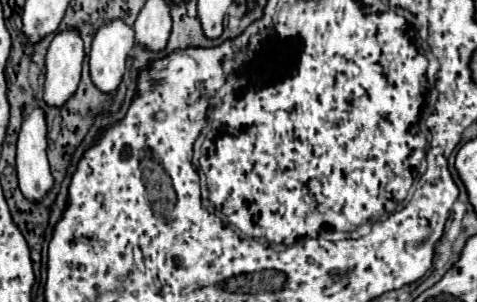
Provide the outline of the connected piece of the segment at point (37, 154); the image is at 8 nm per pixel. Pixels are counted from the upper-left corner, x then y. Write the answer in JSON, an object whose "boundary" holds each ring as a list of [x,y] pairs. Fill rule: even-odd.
{"boundary":[[[34,107],[24,115],[16,143],[16,173],[20,191],[30,201],[40,201],[52,187],[48,159],[48,127],[42,107]]]}

